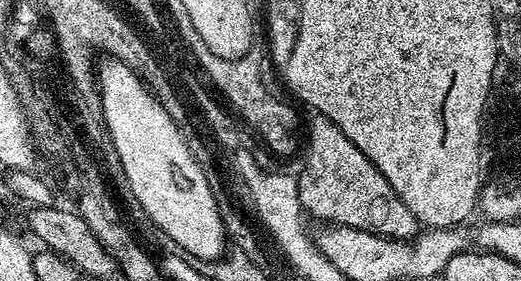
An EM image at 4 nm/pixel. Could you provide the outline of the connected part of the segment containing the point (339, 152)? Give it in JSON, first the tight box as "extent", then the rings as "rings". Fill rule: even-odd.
{"extent":[297,114,421,241],"rings":[[[318,114],[310,117],[311,125],[307,128],[307,157],[303,160],[303,169],[297,172],[299,183],[299,205],[309,217],[316,216],[319,220],[327,220],[332,225],[355,227],[357,230],[368,231],[369,234],[386,236],[390,240],[410,241],[420,231],[421,225],[415,215],[397,198],[393,186],[385,182],[385,176],[377,170],[345,134],[329,118]]]}

